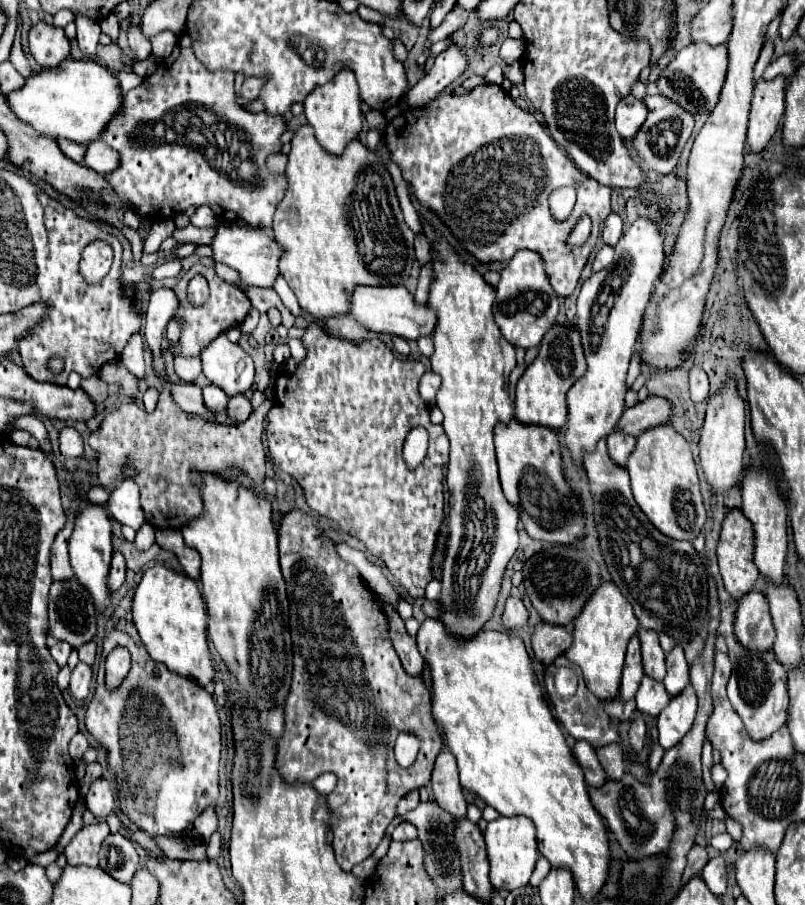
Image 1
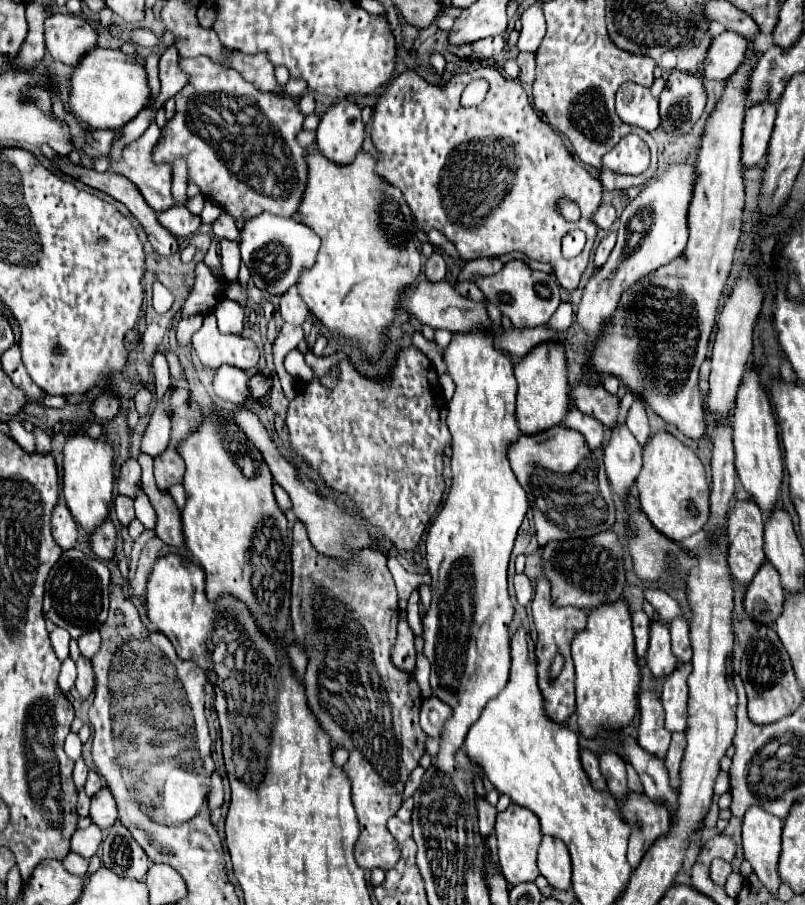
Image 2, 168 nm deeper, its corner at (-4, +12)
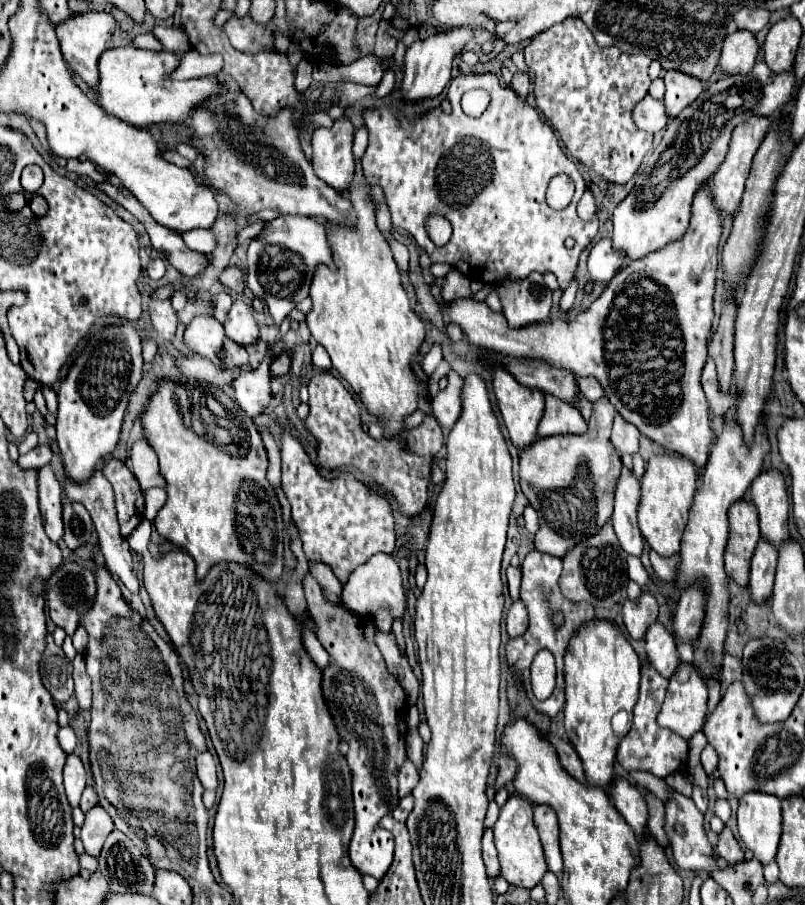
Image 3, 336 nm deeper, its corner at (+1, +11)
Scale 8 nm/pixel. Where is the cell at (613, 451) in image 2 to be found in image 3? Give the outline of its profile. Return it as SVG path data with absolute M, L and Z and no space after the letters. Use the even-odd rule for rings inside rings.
M623 467L615 489L615 511L611 515L611 523L619 537L621 547L637 557L643 553L643 535L637 525L639 499L641 499L639 479L629 469Z

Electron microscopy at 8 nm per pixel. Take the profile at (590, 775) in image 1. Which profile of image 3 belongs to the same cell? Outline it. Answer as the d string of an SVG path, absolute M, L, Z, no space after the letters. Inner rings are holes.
M615 779L611 789L609 789L611 801L621 813L621 817L629 823L629 827L635 831L635 835L641 839L647 829L647 819L649 819L649 809L645 797L625 779Z

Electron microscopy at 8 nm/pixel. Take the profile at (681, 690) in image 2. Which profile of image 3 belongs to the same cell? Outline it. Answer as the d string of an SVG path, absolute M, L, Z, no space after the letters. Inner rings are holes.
M679 663L679 667L673 673L673 677L669 679L667 697L665 697L663 705L661 705L657 723L661 727L667 727L673 733L681 735L683 739L691 739L697 731L701 731L701 727L705 723L705 717L707 717L707 699L709 699L707 685L701 679L699 671L693 665L689 665L689 663Z

